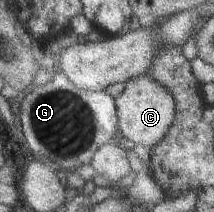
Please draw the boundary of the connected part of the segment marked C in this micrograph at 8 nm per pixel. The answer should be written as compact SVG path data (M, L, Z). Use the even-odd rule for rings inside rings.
M150 73L129 79L115 101L118 104L122 140L131 146L141 145L150 149L156 147L166 137L177 115L174 94Z

